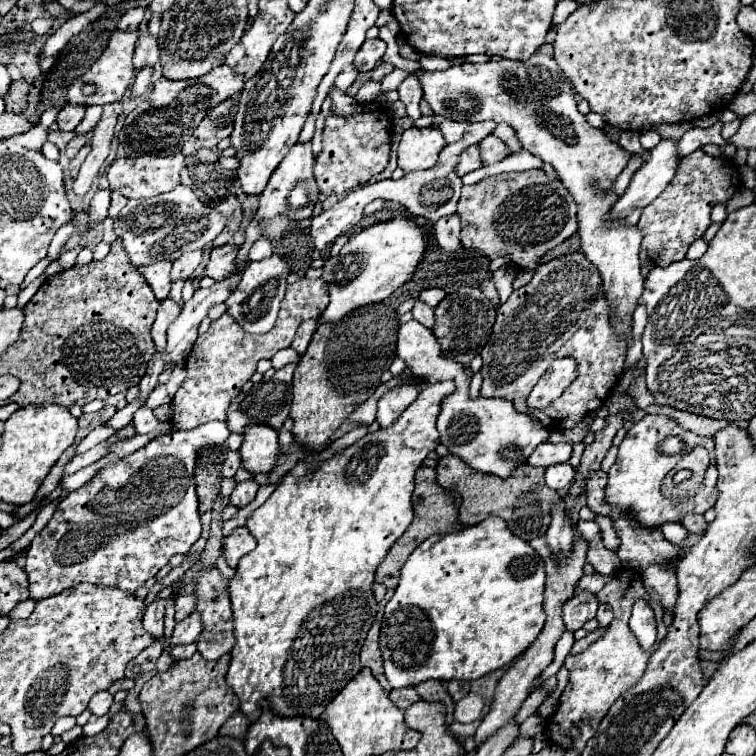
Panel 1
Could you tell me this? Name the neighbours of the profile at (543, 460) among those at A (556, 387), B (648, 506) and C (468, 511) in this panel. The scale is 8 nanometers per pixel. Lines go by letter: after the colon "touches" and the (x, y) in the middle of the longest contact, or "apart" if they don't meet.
A: apart
B: apart
C: touches (535, 466)

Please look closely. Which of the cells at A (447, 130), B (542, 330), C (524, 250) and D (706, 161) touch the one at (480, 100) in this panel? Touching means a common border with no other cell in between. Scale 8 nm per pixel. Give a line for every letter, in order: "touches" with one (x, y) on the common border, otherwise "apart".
A: touches (452, 118)
B: touches (605, 296)
C: touches (574, 201)
D: touches (641, 235)

